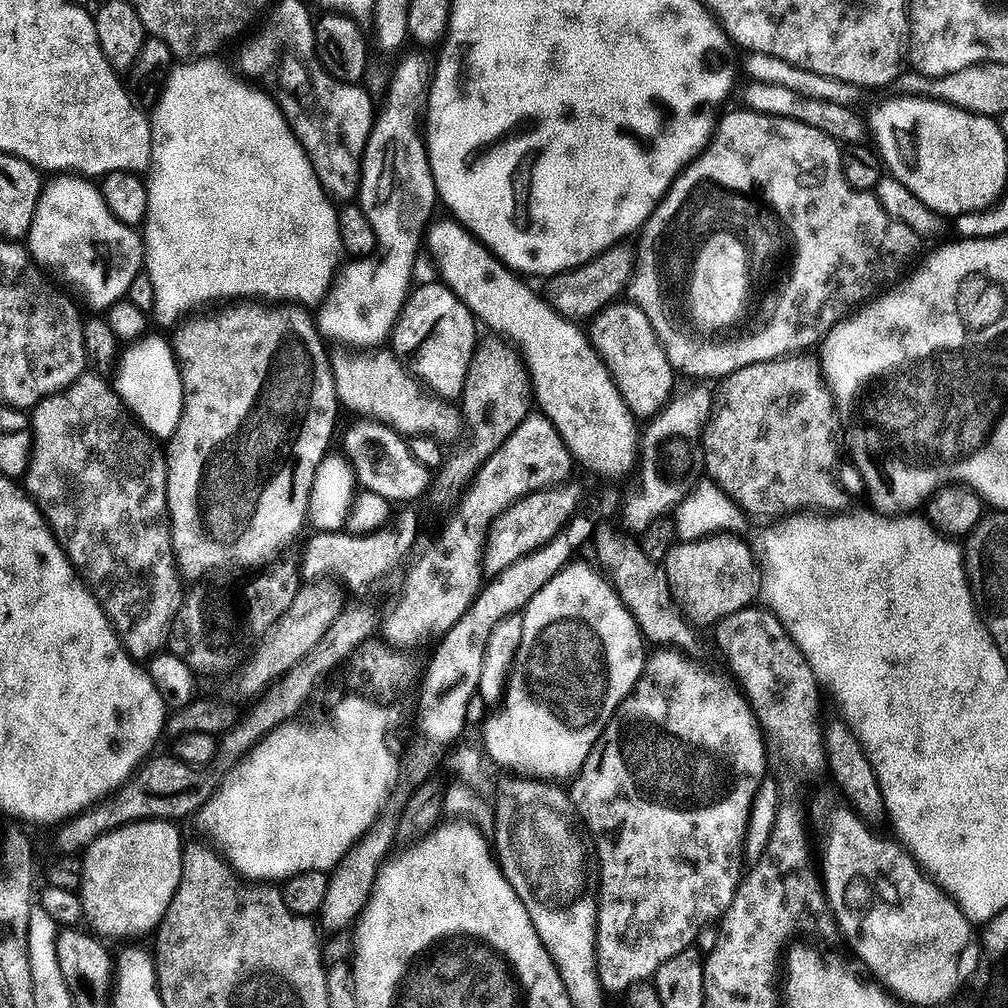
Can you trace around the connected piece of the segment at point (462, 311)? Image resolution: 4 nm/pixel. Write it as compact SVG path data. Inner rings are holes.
M435 283L417 287L409 295L392 330L390 348L427 391L441 400L456 402L463 397L472 357L478 347L478 321L447 284Z

